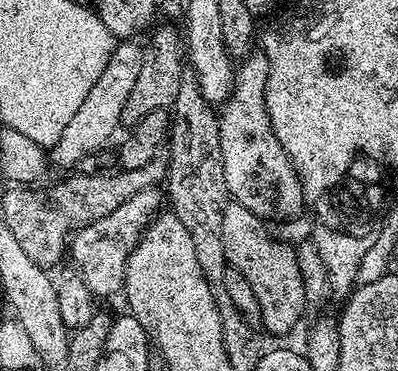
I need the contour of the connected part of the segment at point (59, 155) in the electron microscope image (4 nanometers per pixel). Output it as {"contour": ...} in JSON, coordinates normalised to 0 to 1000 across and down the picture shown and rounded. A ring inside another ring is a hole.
{"contour":[[[339,105],[294,116],[276,146],[276,167],[266,189],[256,189],[256,210],[236,221],[226,253],[216,253],[206,286],[196,286],[196,307],[176,318],[176,340],[156,350],[156,372],[126,402],[126,431],[151,453],[181,453],[198,431],[219,426],[229,410],[241,410],[281,364],[291,345],[304,342],[307,296],[317,286],[317,264],[327,264],[327,243],[347,210],[347,178],[362,143],[359,127]]]}

